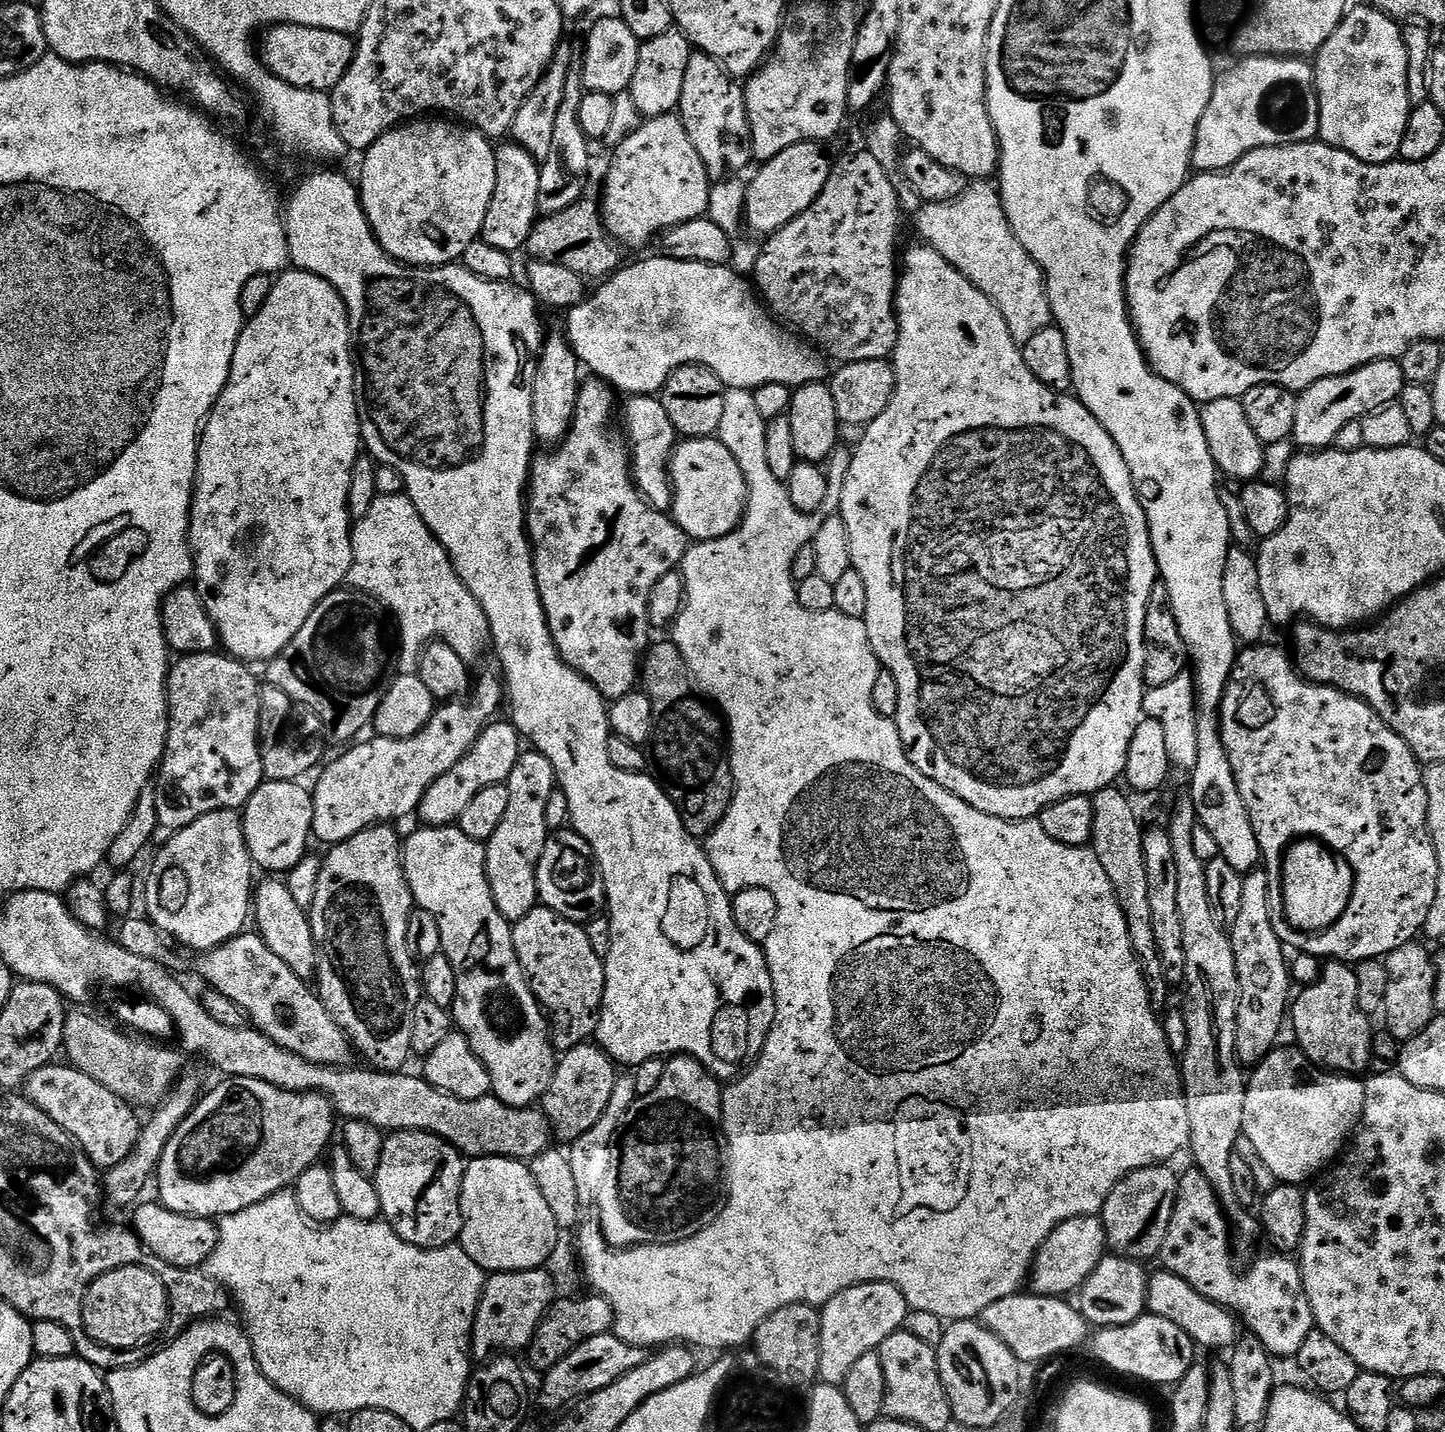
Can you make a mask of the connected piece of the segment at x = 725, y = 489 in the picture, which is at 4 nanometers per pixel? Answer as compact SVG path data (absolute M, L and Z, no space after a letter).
M684 438L671 452L671 519L683 535L685 532L686 535L693 536L693 541L711 540L721 531L720 519L723 518L724 511L735 502L736 491L741 491L743 487L739 463L719 438Z

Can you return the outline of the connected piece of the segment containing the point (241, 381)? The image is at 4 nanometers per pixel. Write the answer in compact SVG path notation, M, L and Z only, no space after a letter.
M281 271L272 280L272 289L264 297L263 306L251 313L249 320L252 321L245 328L243 325L239 329L240 337L230 366L230 378L203 425L196 450L196 483L192 489L192 506L188 518L190 551L194 557L194 587L200 595L200 601L204 603L206 614L216 627L223 651L240 662L267 662L278 655L314 611L317 600L325 595L324 579L332 568L332 535L336 532L336 520L346 516L352 470L358 463L356 455L362 452L360 412L358 404L356 408L356 392L352 389L354 352L350 347L347 307L329 280L309 272L288 271Z

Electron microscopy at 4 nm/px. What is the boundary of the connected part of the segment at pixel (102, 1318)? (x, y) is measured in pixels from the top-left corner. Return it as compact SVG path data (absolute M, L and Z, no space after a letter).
M135 1264L104 1272L83 1295L80 1321L86 1336L99 1347L115 1352L130 1350L167 1329L170 1305L165 1284L153 1271Z

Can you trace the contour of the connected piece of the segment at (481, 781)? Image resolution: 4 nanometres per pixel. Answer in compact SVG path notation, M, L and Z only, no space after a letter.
M492 722L485 726L465 756L450 770L446 770L446 774L442 774L442 778L438 778L432 783L430 790L426 790L418 809L421 825L429 828L455 825L459 821L462 810L470 802L470 798L474 798L474 794L507 781L510 770L514 770L520 757L522 737L516 731L515 724L511 722L496 723Z

